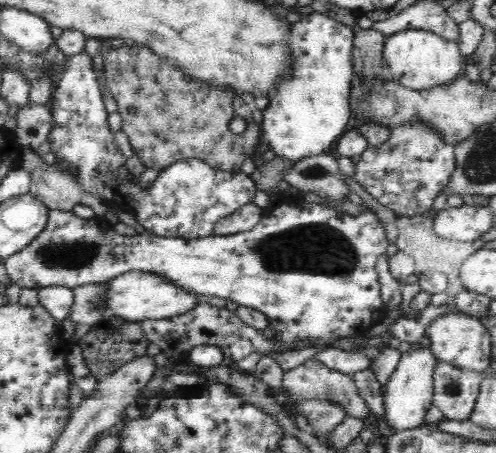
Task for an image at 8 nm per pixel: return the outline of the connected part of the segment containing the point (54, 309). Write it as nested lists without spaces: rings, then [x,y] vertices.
[[[64,285],[39,287],[37,297],[39,304],[42,304],[52,314],[52,318],[59,323],[70,317],[75,301],[72,288]]]

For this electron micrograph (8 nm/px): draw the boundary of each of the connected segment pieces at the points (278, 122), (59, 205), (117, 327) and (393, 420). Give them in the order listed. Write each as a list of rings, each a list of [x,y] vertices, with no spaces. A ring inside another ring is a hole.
[[[312,14],[312,16],[306,16],[298,24],[290,24],[286,32],[288,60],[284,66],[284,76],[280,76],[280,80],[268,92],[269,105],[262,110],[262,136],[274,151],[275,156],[299,161],[332,151],[339,137],[353,125],[350,90],[356,79],[351,55],[355,32],[350,26],[340,26],[340,23],[328,18],[326,14]]]
[[[23,150],[21,166],[32,175],[30,195],[39,199],[50,210],[72,211],[76,204],[90,207],[96,216],[104,218],[109,208],[95,195],[80,189],[73,175],[60,171],[37,152]]]
[[[105,314],[97,324],[90,327],[89,332],[79,336],[79,345],[83,352],[86,371],[98,381],[122,368],[124,364],[136,360],[146,354],[149,340],[144,336],[140,322],[131,322],[122,318]]]
[[[430,346],[401,353],[395,371],[382,386],[385,422],[394,433],[420,428],[425,424],[424,416],[433,404],[433,372],[439,361]]]

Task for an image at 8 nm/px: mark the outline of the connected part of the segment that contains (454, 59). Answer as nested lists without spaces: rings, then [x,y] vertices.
[[[406,29],[387,35],[383,48],[383,58],[393,80],[417,91],[427,91],[454,80],[462,72],[461,57],[462,52],[456,42],[424,29]]]

